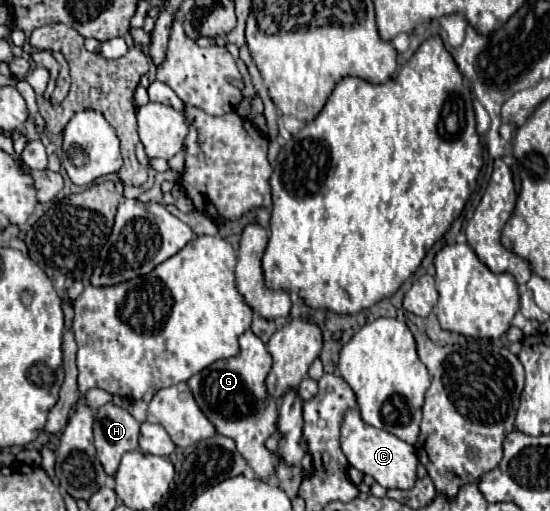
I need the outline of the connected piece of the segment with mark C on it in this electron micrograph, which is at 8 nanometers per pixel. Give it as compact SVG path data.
M349 410L345 414L345 420L341 424L341 450L353 468L373 476L375 482L381 484L383 488L409 490L411 486L415 486L417 464L419 464L415 448L387 430L379 430L365 424L359 416L359 410Z

